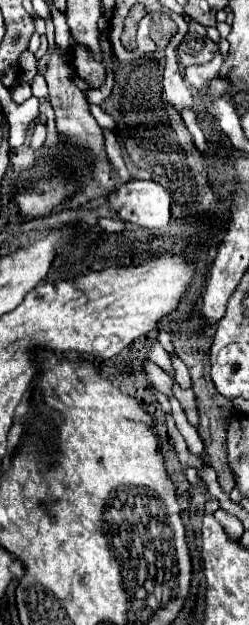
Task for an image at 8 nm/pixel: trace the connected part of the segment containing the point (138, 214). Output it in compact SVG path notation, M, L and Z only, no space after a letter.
M153 180L121 184L109 198L111 212L141 228L167 228L171 220L171 196Z

